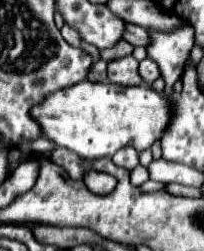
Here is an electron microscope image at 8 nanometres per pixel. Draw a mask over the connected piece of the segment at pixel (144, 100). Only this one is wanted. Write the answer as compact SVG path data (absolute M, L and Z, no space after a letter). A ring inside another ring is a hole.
M84 80L66 90L50 94L40 106L32 110L32 116L40 122L46 138L78 154L84 160L96 160L112 156L124 146L144 152L156 140L172 120L172 102L164 92L156 92L150 86L116 86L112 82Z

